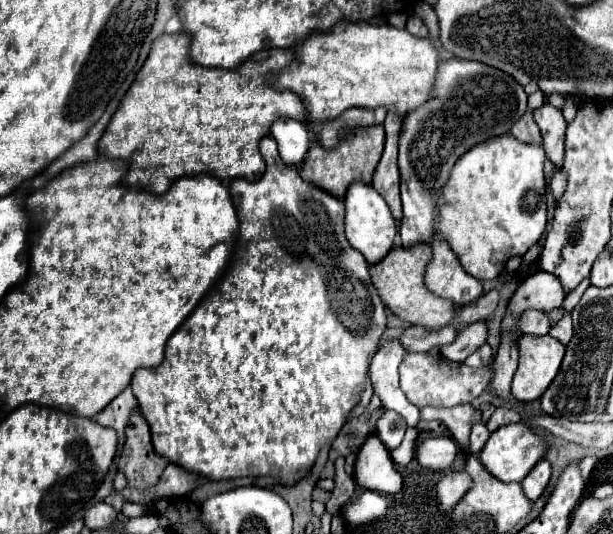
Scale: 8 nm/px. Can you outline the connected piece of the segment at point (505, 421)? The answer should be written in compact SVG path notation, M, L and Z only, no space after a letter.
M496 407L496 411L492 413L492 417L488 419L488 431L496 431L502 425L510 425L510 423L518 423L520 415L516 409L508 409L508 407Z

